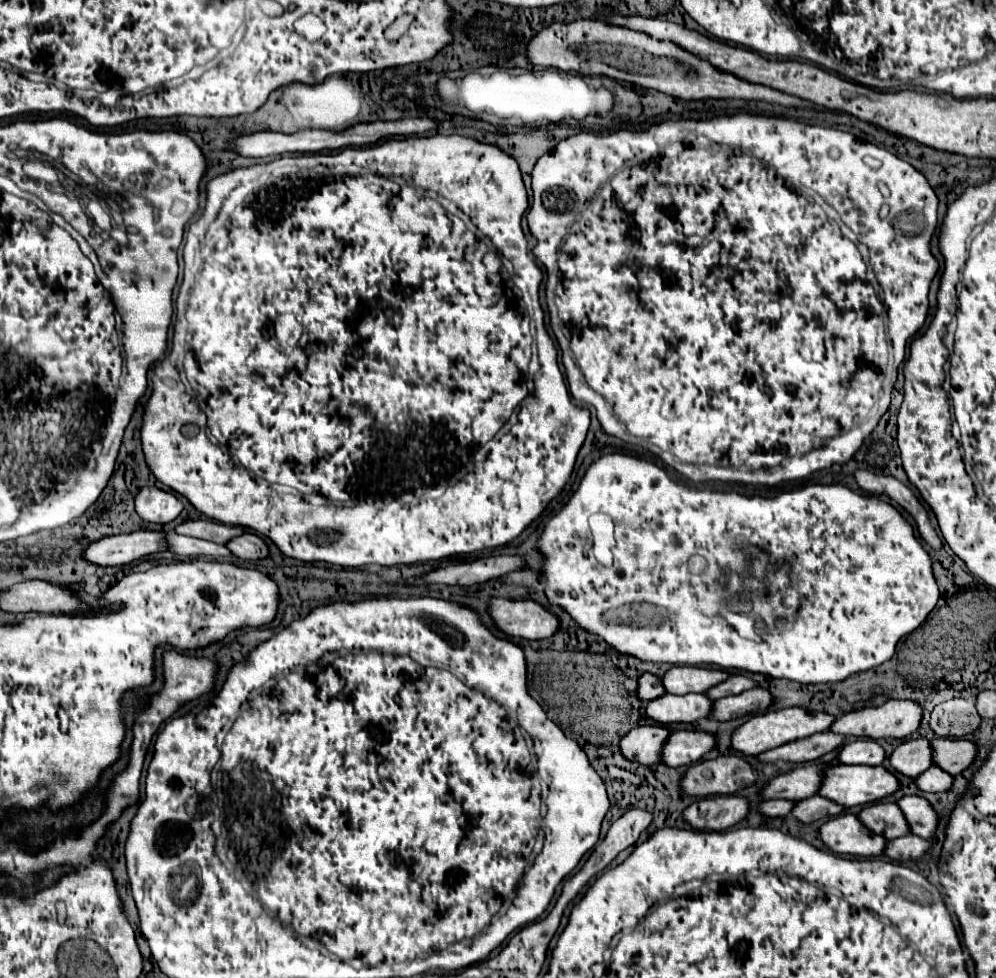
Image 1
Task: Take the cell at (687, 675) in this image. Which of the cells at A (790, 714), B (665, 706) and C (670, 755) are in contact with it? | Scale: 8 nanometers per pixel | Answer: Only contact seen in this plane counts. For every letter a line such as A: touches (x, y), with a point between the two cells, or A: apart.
A: apart
B: touches (685, 694)
C: apart

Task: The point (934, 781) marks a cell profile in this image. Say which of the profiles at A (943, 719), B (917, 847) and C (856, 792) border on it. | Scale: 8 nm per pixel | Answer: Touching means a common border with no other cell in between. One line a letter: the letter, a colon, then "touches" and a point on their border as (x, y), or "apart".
A: apart
B: apart
C: apart

